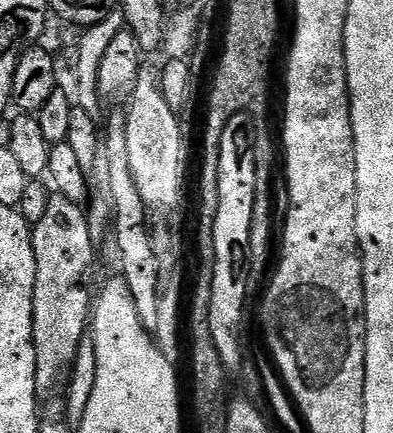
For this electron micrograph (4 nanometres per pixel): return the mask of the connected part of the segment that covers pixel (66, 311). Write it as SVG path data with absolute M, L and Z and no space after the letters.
M57 194L51 195L47 202L47 209L44 212L38 224L33 225L30 233L32 238L32 250L36 254L36 286L34 287L34 305L32 306L32 326L34 327L34 349L36 350L36 390L39 397L50 398L54 391L58 388L58 383L63 383L64 377L71 371L71 365L74 363L74 358L77 356L78 346L87 335L88 321L92 316L92 292L86 288L82 288L82 283L86 280L86 275L90 272L90 267L94 264L94 252L96 252L96 245L92 242L89 234L89 222L87 220L87 213L84 211L83 205L73 204L68 198L59 196Z

